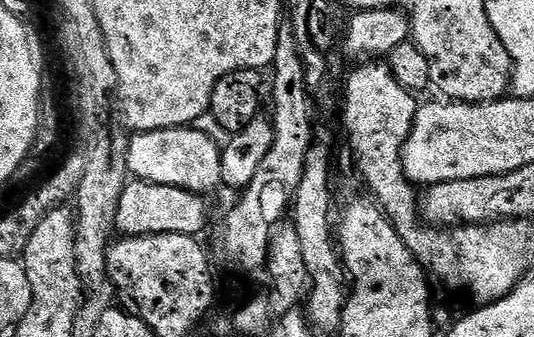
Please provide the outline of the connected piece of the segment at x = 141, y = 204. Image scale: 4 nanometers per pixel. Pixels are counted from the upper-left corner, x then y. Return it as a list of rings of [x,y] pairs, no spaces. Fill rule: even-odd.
[[[133,178],[126,185],[122,199],[118,201],[116,231],[124,237],[129,235],[203,236],[204,226],[208,223],[208,207],[204,201],[206,199],[203,194]]]

